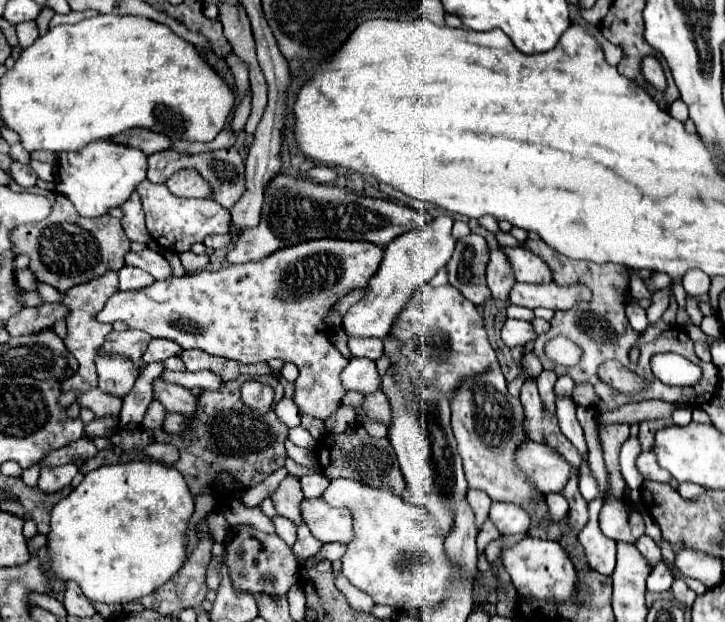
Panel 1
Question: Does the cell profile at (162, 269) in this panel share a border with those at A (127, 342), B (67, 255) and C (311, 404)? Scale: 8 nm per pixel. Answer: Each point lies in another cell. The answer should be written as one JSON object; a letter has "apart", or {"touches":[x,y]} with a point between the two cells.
{"A":"apart","B":{"touches":[125,257]},"C":{"touches":[163,279]}}

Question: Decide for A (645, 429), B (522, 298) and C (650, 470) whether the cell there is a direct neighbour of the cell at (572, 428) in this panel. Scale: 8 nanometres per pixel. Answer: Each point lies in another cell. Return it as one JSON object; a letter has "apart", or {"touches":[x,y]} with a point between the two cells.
{"A":"apart","B":"apart","C":"apart"}

